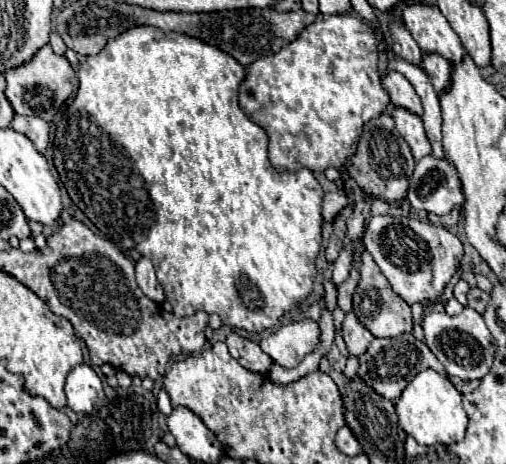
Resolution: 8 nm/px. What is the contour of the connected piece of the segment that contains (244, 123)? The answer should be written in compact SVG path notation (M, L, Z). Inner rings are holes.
M137 26L137 28L131 28L129 32L123 32L121 36L115 36L111 40L107 40L105 48L97 54L97 56L87 56L81 60L79 64L79 90L77 90L77 96L75 100L71 102L71 106L67 108L67 112L63 112L61 120L59 120L59 128L55 130L55 142L53 142L53 162L55 162L55 168L59 172L59 178L63 182L63 186L67 188L67 194L71 196L71 200L75 202L75 206L79 206L79 210L107 236L111 238L113 242L119 242L123 248L137 248L141 252L141 256L149 258L157 270L157 280L161 282L163 290L165 290L165 300L173 306L173 314L177 318L183 318L183 316L193 316L197 310L205 310L207 314L219 314L223 324L227 326L233 326L233 328L243 328L247 332L263 332L263 330L269 330L293 304L297 304L299 300L303 300L305 296L311 294L311 288L313 288L313 278L315 278L315 258L317 258L317 252L321 248L321 226L323 226L323 216L321 216L321 206L323 206L323 188L321 184L317 182L317 178L313 176L313 172L309 168L301 168L299 172L279 172L271 162L269 162L269 152L267 152L267 146L269 146L269 136L267 132L255 124L249 116L245 116L245 112L241 110L239 106L239 86L241 86L241 80L245 80L245 66L237 64L237 60L233 60L233 56L229 56L227 52L221 52L221 48L213 48L211 44L201 44L201 40L193 40L193 36L181 36L179 32L161 32L159 28L153 28L153 26Z

